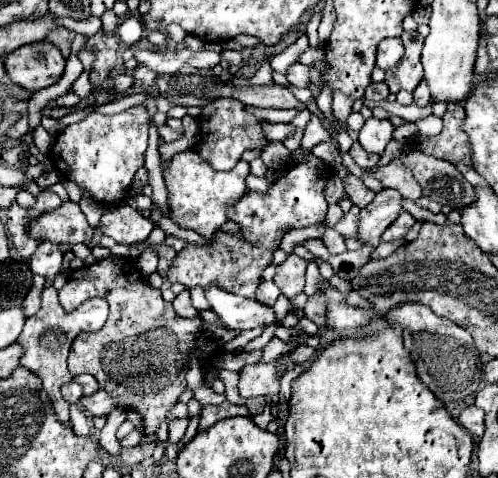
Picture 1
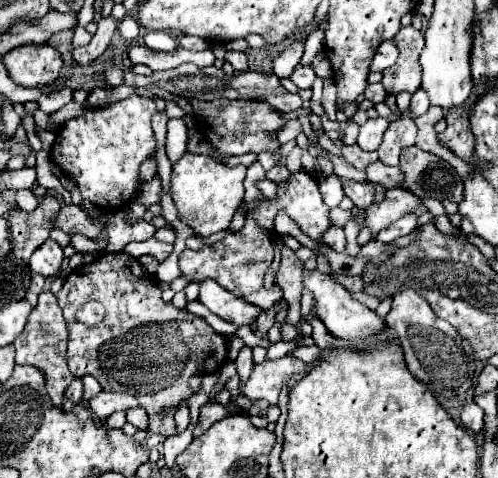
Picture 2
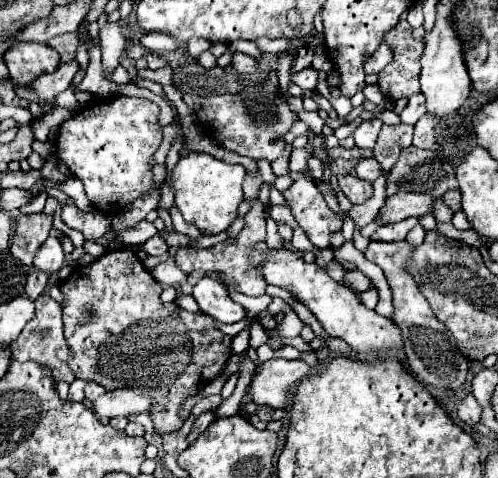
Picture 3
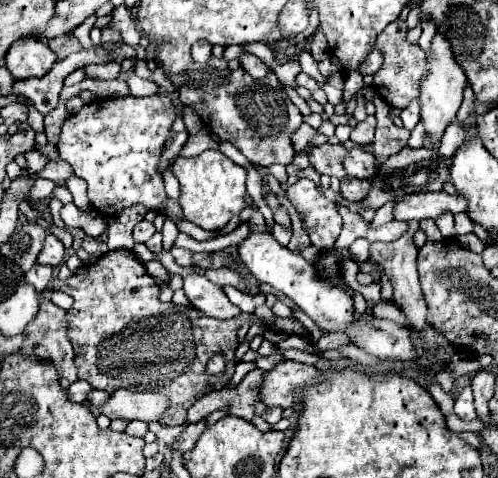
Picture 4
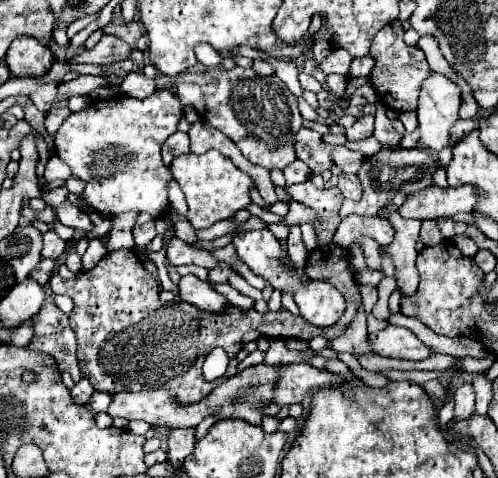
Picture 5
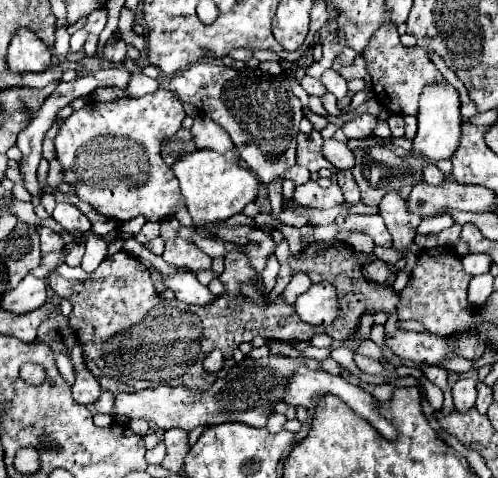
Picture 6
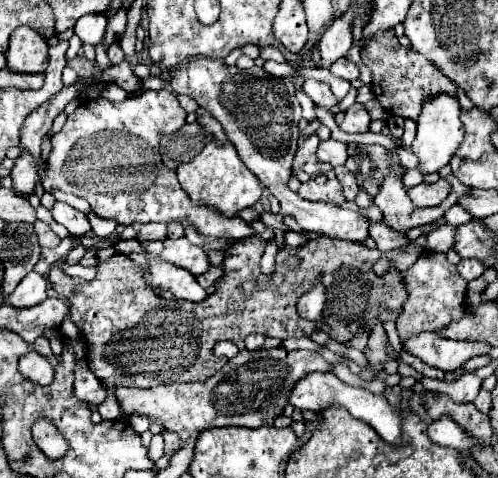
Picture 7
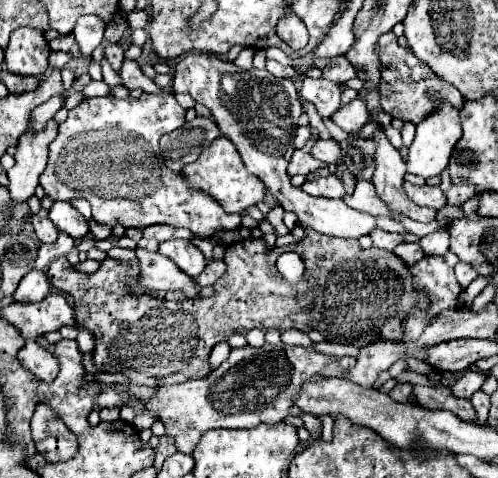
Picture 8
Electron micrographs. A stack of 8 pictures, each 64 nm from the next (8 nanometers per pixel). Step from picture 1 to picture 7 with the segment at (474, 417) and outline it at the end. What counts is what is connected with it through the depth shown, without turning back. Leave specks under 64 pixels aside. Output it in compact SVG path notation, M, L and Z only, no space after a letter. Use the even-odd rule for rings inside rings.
M466 372L462 374L458 380L454 382L444 382L444 380L432 380L432 378L426 378L422 376L418 380L426 390L432 390L432 392L442 392L442 394L448 394L454 402L474 402L480 386L482 386L482 380L474 374L474 372Z

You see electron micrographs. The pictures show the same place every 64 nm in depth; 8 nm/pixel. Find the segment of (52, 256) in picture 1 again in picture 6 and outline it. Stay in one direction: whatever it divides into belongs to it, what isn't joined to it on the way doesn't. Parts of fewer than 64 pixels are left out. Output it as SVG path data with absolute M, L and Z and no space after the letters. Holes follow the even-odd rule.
M38 226L38 234L40 234L40 242L42 242L42 254L52 252L52 250L60 250L64 246L62 238L46 226Z

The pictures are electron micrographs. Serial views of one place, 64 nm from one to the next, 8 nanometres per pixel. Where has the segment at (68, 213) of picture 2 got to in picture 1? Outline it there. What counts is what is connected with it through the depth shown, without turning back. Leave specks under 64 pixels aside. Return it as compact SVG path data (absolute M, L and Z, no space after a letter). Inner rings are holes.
M62 202L60 208L42 214L36 222L30 224L32 236L42 240L52 240L56 244L88 244L94 236L94 228L88 224L80 206L74 202Z

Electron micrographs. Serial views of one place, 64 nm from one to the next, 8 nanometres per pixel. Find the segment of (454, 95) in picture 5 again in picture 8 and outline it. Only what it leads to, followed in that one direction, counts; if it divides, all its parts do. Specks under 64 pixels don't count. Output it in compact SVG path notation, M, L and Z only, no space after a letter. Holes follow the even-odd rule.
M442 104L440 110L430 114L424 122L416 126L416 138L408 148L408 162L406 162L406 174L416 174L422 178L430 178L440 174L448 166L448 158L456 146L456 142L462 136L460 118L458 112L450 104Z

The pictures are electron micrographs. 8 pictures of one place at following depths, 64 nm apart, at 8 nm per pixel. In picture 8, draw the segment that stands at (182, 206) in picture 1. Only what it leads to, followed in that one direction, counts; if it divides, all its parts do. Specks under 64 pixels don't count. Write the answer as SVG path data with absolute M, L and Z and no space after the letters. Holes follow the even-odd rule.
M218 136L202 154L196 162L188 164L182 168L182 174L188 178L188 182L194 186L194 188L200 188L204 192L208 192L212 198L216 198L220 202L220 206L226 210L226 212L244 212L248 206L254 206L258 202L264 200L266 196L266 188L262 184L262 180L258 176L252 176L246 168L244 168L244 162L240 160L240 154L236 150L236 146L224 138L224 136Z

